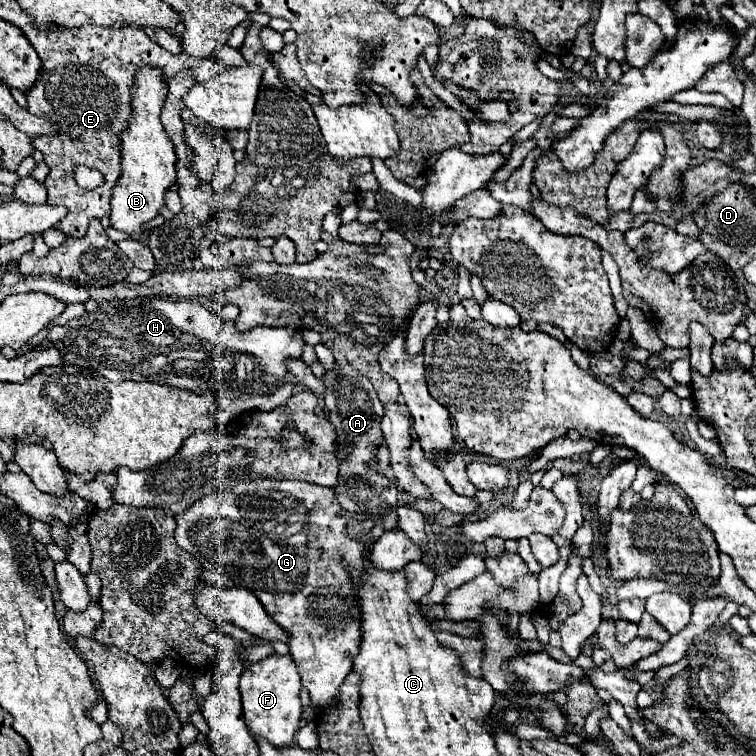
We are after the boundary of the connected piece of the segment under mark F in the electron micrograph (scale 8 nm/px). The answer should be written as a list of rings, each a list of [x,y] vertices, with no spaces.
[[[271,654],[261,662],[251,664],[241,674],[241,700],[243,700],[243,720],[253,736],[263,736],[275,748],[289,746],[299,730],[301,722],[301,678],[291,656]]]

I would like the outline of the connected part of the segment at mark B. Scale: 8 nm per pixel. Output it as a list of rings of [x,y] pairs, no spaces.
[[[143,66],[135,74],[133,92],[133,114],[129,120],[127,130],[121,134],[121,166],[123,172],[115,182],[113,196],[111,196],[111,226],[129,234],[133,240],[145,242],[149,240],[151,230],[147,230],[147,222],[159,216],[159,210],[165,206],[167,190],[177,182],[175,176],[175,146],[163,130],[159,120],[161,106],[167,96],[167,84],[161,78],[159,70]]]

